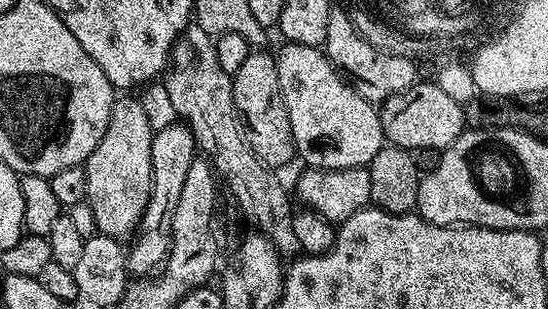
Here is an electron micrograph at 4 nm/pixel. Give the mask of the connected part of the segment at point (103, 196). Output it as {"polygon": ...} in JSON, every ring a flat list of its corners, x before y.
{"polygon":[[137,98,114,99,107,130,83,167,87,174,87,201,94,211,97,232,124,241,140,229,151,194,153,129]]}

